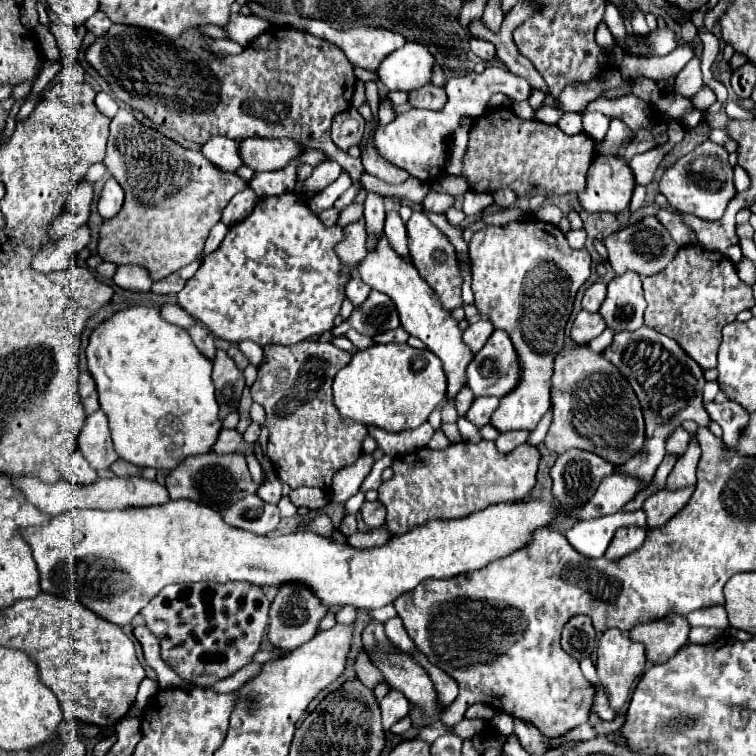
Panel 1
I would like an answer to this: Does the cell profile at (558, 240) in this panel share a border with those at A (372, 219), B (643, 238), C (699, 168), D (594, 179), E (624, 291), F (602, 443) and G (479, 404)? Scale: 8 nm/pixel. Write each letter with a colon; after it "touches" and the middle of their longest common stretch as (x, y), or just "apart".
A: apart
B: apart
C: apart
D: apart
E: apart
F: touches (552, 376)
G: touches (494, 411)

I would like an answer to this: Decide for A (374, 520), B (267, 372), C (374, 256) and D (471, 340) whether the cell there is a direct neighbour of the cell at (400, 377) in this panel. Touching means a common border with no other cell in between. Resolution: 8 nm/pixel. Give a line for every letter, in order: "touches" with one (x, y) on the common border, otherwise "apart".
A: apart
B: touches (332, 397)
C: touches (442, 368)
D: apart

